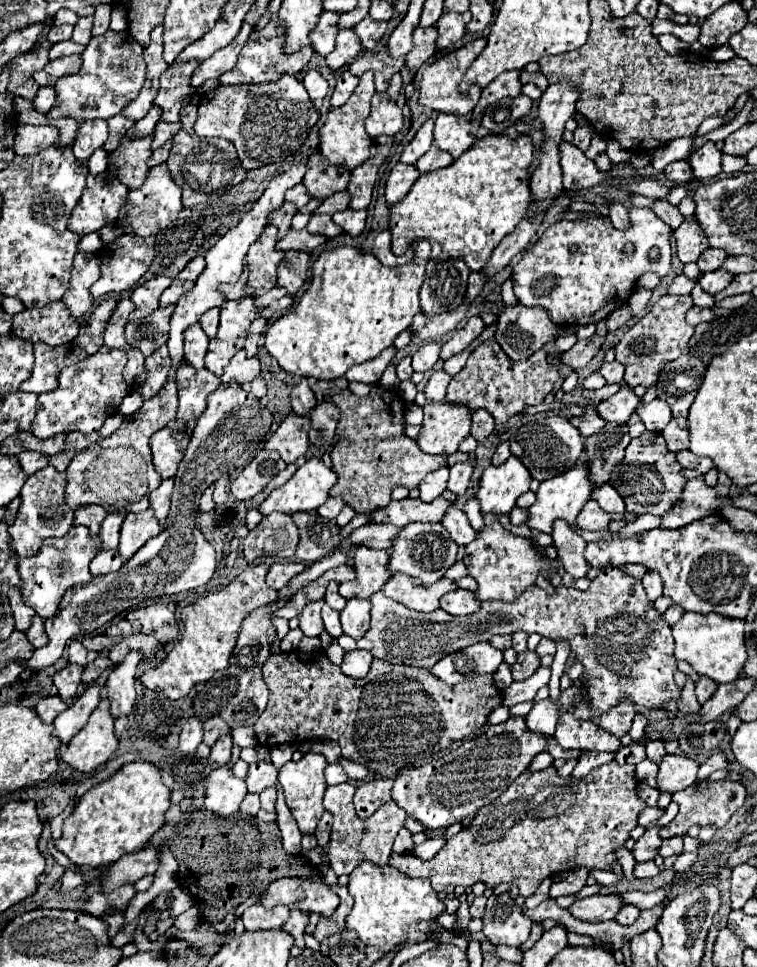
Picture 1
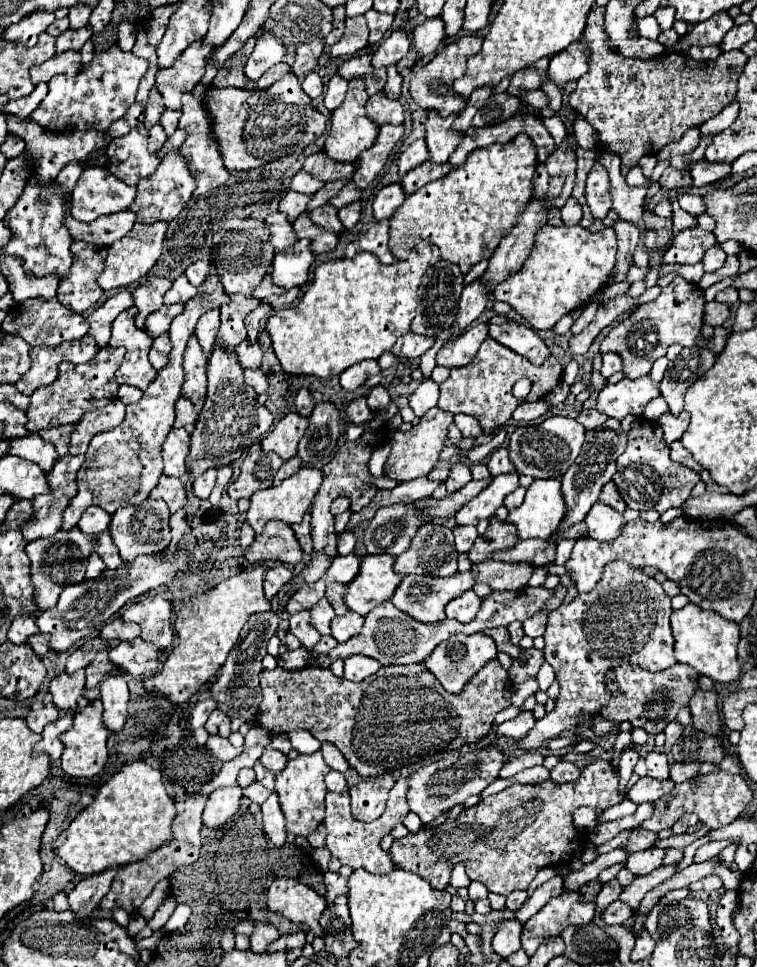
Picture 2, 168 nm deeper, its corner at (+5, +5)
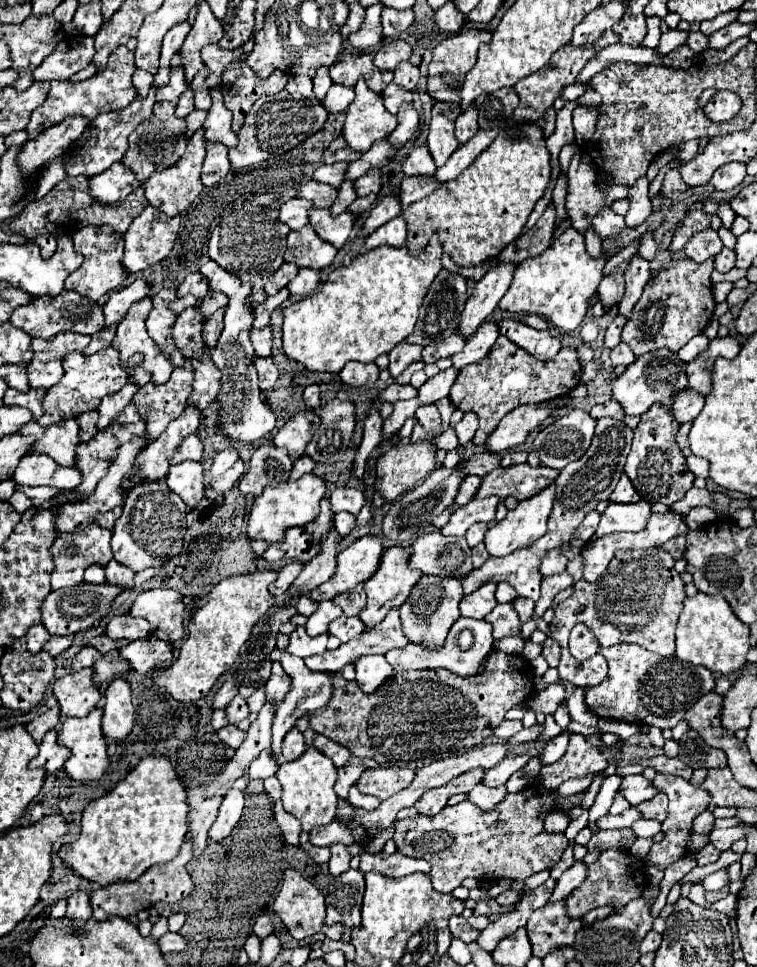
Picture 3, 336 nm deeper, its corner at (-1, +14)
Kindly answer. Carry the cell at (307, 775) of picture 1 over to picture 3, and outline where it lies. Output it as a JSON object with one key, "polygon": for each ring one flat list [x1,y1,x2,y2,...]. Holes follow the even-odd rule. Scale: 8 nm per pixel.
{"polygon":[[308,747,302,757,298,757,292,763,282,763,276,777,282,783,282,803,288,813,292,813,300,823,306,833,310,833,318,825,328,825,332,823,336,815,336,805,338,797,334,793,334,783,336,783,336,765,322,755,320,751]]}

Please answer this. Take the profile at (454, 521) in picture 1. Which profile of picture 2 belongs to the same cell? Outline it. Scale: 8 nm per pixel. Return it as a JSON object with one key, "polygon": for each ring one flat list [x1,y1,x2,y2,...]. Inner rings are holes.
{"polygon":[[454,526,452,534,454,534,454,540,456,540,456,550,458,552,468,552,472,548,476,536,478,536,474,526]]}

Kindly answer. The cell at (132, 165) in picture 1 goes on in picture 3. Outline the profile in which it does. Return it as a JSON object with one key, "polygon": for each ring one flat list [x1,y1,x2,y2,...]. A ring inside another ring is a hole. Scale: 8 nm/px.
{"polygon":[[156,103,154,105,154,111,152,111,152,117,148,117,146,121,142,121,134,133,130,135,130,147,122,159,122,163,134,171,136,179,140,183,144,183,152,173,158,171,158,155,156,155,156,147,158,147,158,139,160,139,160,169,168,169,172,167,182,155,184,155,184,149,186,149,186,121,176,117,174,115,174,107,170,105,164,105,164,103]]}

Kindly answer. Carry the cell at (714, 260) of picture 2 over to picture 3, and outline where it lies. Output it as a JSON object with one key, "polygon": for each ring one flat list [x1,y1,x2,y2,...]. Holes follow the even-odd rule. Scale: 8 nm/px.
{"polygon":[[722,249,722,253,718,253,716,255,716,269,720,271,720,273,728,273,730,269,734,269,734,261,736,261,736,255,734,255,734,251,732,249]]}

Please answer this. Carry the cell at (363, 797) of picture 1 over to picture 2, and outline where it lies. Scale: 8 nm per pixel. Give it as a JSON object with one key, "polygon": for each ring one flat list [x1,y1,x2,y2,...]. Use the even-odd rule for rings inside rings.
{"polygon":[[394,778,380,780,362,780,350,788,352,796,352,814,362,822,376,820,384,812,388,790,394,786]]}

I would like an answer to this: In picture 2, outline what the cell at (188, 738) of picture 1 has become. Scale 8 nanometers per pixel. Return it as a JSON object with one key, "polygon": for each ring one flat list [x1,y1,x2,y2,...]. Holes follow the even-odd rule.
{"polygon":[[206,698,202,702,196,702,194,708,192,708,192,714,190,714,190,728,196,730,200,726,204,726,204,722,208,720,210,712,216,708,216,702,212,698]]}

